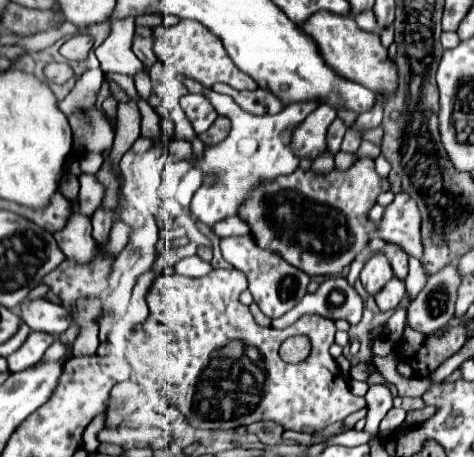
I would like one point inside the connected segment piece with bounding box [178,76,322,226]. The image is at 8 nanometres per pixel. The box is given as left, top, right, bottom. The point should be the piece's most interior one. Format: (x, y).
(257, 147)

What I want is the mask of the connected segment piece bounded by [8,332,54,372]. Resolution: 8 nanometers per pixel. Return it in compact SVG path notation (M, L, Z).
M30 332L28 340L14 354L8 356L10 372L20 372L20 370L26 370L26 368L34 366L36 362L40 362L42 354L48 350L48 346L52 346L52 342L54 342L52 334Z

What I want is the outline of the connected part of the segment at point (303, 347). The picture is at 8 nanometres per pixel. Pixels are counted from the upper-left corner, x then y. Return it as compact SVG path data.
M294 336L294 338L288 338L280 346L280 356L282 356L284 362L296 364L296 362L306 360L310 350L312 350L312 346L310 346L310 340L306 336Z

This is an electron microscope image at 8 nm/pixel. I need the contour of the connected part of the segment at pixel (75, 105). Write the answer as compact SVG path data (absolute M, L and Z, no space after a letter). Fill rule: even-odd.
M90 70L86 74L82 74L82 78L78 78L78 82L74 84L72 92L58 104L60 110L70 116L76 114L80 110L88 110L96 106L96 94L100 90L102 84L102 70Z

